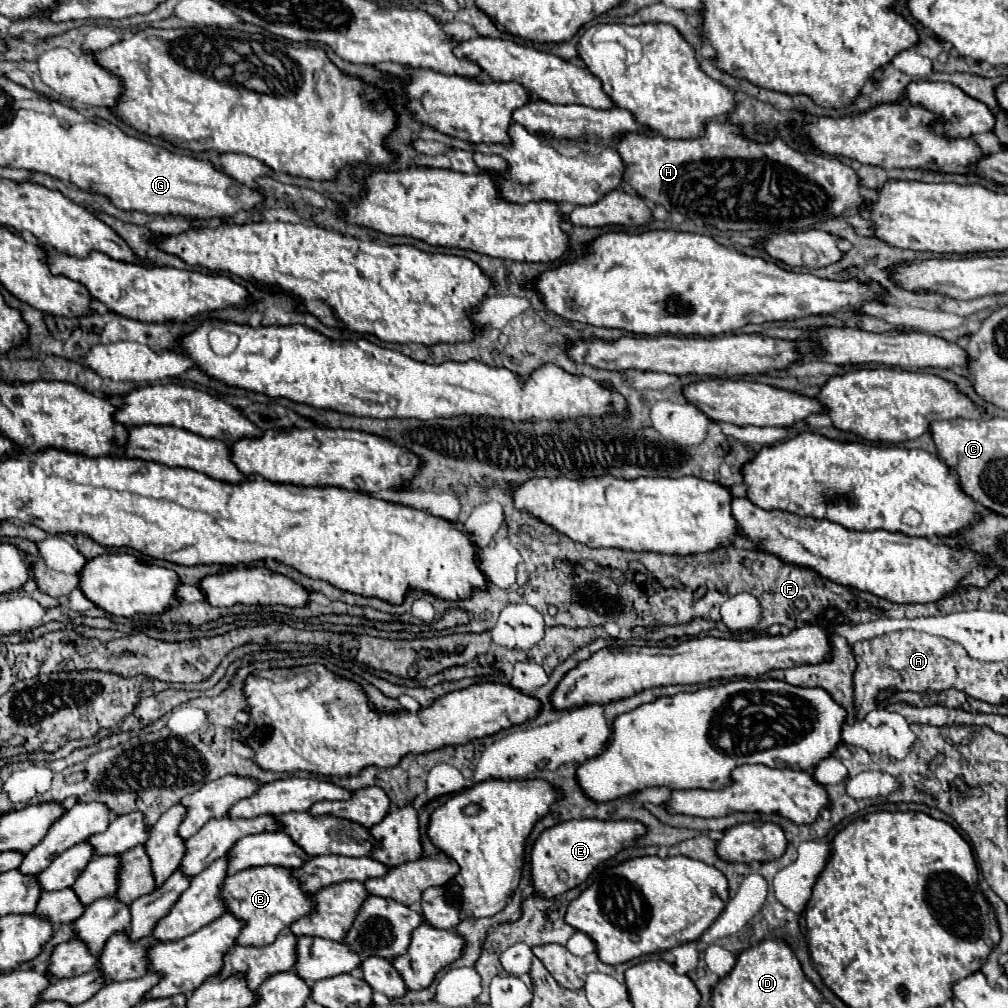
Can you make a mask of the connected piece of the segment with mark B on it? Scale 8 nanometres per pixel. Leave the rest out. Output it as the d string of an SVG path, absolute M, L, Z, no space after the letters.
M266 865L238 871L226 879L222 895L230 913L236 913L236 917L248 917L248 925L244 927L244 933L240 933L238 945L270 945L282 929L316 911L312 893L304 891L294 869L286 867Z

